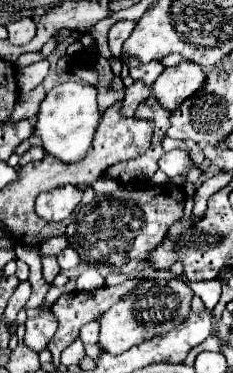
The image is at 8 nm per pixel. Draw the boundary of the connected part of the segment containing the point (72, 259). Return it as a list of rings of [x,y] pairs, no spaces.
[[[66,248],[62,254],[58,254],[58,264],[62,270],[72,270],[80,264],[80,258],[72,248]]]

